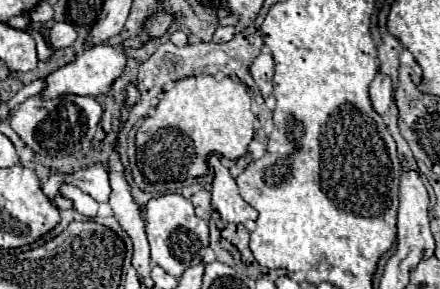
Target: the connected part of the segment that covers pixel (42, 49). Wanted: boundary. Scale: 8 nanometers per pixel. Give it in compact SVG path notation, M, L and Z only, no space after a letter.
M30 22L27 31L34 37L36 41L37 57L40 61L47 61L48 59L50 59L50 57L52 57L53 50L48 47L42 35L38 31L31 28L33 27Z

